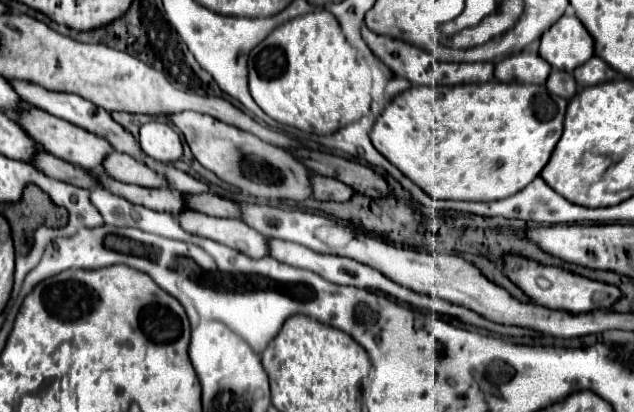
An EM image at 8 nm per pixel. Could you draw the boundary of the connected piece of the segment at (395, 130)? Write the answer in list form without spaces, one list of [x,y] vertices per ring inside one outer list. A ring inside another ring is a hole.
[[[496,79],[434,89],[412,85],[386,105],[370,131],[370,139],[390,163],[434,199],[496,201],[518,193],[540,175],[562,135],[566,105],[566,99],[552,97],[544,85],[498,83]]]

